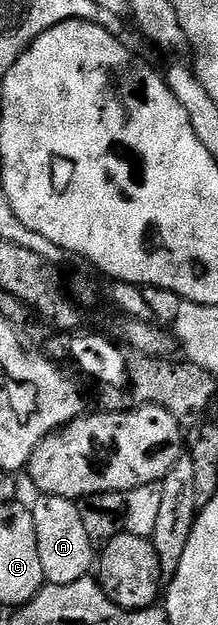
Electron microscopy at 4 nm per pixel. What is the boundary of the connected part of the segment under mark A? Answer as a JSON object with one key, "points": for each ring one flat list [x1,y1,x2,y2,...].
{"points":[[45,495,33,502,36,539,40,551,40,567,44,567,47,582,52,585,76,583,87,576,96,565,96,548,88,539,77,504,66,497,48,497]]}

